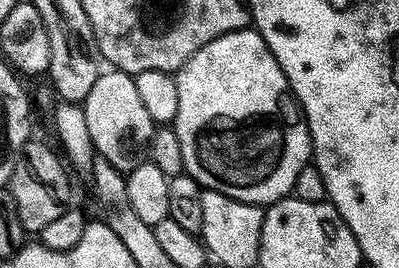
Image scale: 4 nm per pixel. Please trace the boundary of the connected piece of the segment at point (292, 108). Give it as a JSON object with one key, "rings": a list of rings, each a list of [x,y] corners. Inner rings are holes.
{"rings":[[[251,26],[238,28],[235,32],[225,34],[221,38],[213,38],[213,42],[201,46],[201,50],[197,50],[197,54],[193,54],[193,58],[189,58],[180,66],[178,72],[174,73],[174,77],[177,82],[177,118],[173,127],[181,142],[184,173],[194,178],[200,188],[217,190],[221,194],[225,194],[229,198],[237,198],[241,202],[270,206],[281,199],[290,197],[297,182],[297,174],[301,174],[301,170],[313,156],[311,132],[307,129],[307,119],[303,117],[303,109],[299,107],[299,101],[291,93],[291,87],[281,66],[277,66],[277,58],[273,58],[269,46],[265,46],[265,38],[261,38],[261,34]]]}

